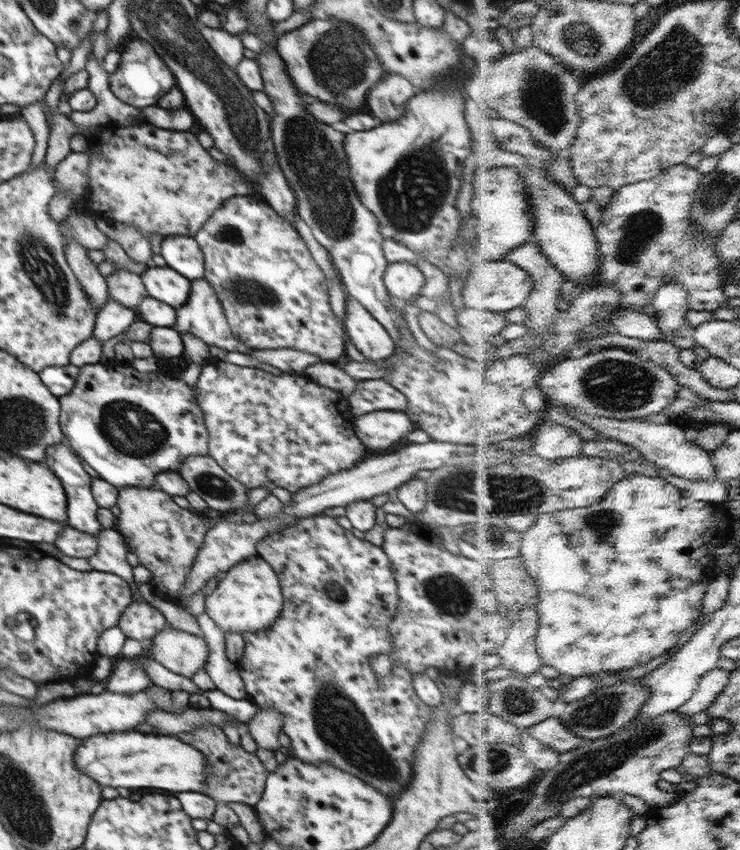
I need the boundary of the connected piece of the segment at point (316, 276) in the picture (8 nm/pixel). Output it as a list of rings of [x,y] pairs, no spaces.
[[[251,195],[228,198],[193,236],[205,260],[205,276],[224,307],[232,333],[252,350],[292,348],[330,362],[344,354],[344,324],[329,302],[326,276],[316,264],[306,242],[263,199]]]

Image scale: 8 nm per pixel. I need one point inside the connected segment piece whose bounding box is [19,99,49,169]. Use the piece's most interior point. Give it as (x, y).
(34, 114)

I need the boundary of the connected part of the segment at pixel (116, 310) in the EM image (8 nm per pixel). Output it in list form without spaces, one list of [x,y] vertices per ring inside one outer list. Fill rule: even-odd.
[[[108,297],[107,302],[99,308],[96,314],[93,336],[100,342],[106,342],[122,332],[138,320],[136,311]]]

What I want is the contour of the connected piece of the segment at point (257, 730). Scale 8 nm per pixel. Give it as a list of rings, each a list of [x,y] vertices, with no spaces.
[[[258,707],[256,715],[247,722],[249,734],[257,746],[275,751],[279,748],[278,732],[284,724],[284,717],[276,707]]]

